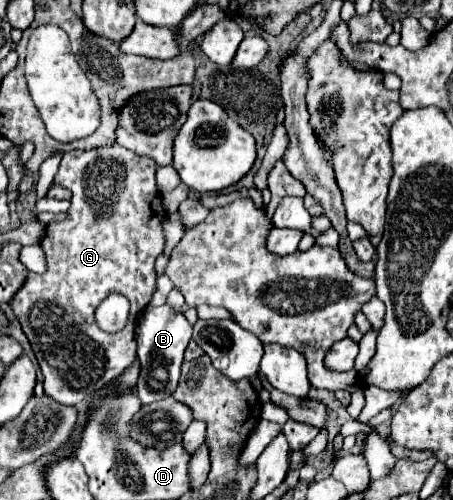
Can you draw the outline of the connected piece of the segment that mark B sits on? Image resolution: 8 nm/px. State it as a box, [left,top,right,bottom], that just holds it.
[136,304,192,404]

